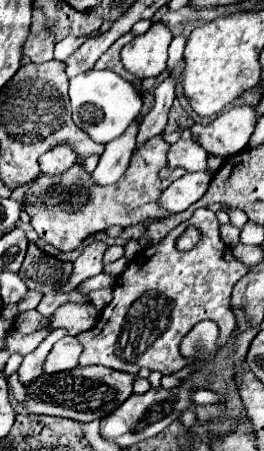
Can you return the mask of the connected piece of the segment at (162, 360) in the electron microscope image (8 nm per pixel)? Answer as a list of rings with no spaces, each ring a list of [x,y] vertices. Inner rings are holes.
[[[200,208],[190,220],[174,228],[160,244],[142,250],[118,276],[112,306],[108,304],[102,310],[94,328],[76,336],[84,346],[80,366],[102,364],[134,376],[142,368],[158,370],[164,376],[174,374],[188,366],[188,360],[180,354],[182,338],[206,318],[218,324],[218,348],[224,348],[236,328],[230,294],[234,284],[248,272],[248,266],[234,258],[230,246],[222,242],[218,228],[220,222],[216,214],[208,208]],[[190,226],[198,228],[200,240],[192,250],[180,252],[176,248],[176,240]]]

